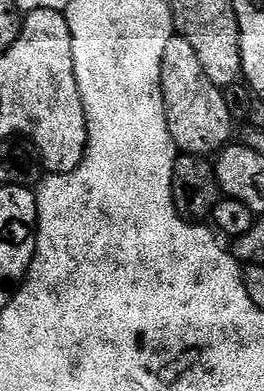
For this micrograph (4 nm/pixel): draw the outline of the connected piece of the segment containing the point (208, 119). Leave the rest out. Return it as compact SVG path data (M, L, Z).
M181 34L172 35L169 45L165 45L165 57L161 57L161 89L165 101L167 128L180 152L211 157L232 142L233 116L223 91L217 85L213 85L213 81L209 81L201 61L197 61L197 52L193 50L193 45L189 45L189 41L185 41L185 37Z

